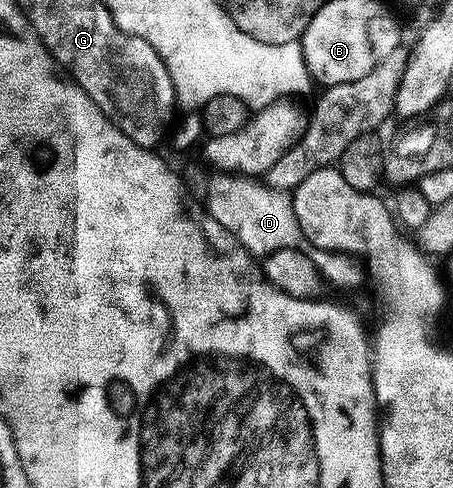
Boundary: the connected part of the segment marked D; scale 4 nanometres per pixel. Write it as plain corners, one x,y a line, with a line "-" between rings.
246,185
244,189
246,189
246,197
240,197
236,201
212,201
206,205
206,208
222,227
228,228
228,231
232,231
240,239
241,245
249,250
251,254
260,257
276,249
299,248
305,242
305,230
302,230
299,226
293,198
287,192
271,189
268,186
262,193
262,199
260,199
258,191
256,191
256,195
252,193
252,187

